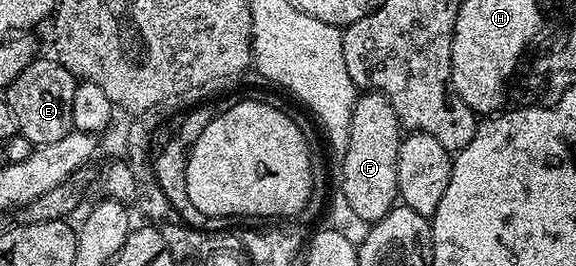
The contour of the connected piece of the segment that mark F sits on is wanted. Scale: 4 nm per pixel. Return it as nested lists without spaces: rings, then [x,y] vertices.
[[[365,91],[357,98],[351,111],[349,142],[341,161],[340,196],[351,203],[351,211],[367,222],[383,219],[398,204],[397,156],[403,130],[395,111],[385,96],[376,91]]]

